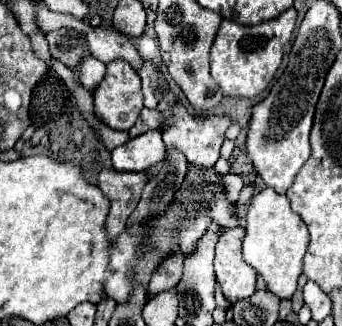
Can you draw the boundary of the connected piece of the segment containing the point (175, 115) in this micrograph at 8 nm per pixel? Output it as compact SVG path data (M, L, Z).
M174 103L172 105L172 123L162 129L162 141L166 147L172 147L176 151L180 151L190 165L196 167L214 167L214 163L220 157L220 145L224 143L224 131L230 127L230 119L228 117L192 117L188 113L188 109L182 103Z

